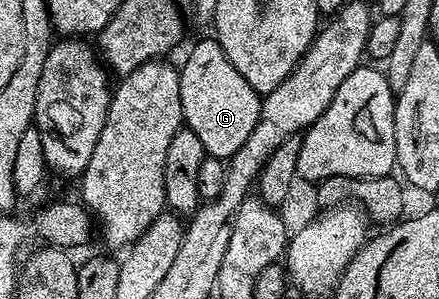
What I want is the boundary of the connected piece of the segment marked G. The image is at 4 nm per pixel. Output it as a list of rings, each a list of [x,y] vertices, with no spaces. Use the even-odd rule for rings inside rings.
[[[208,36],[192,46],[180,71],[180,95],[182,96],[183,125],[202,140],[205,155],[210,158],[230,159],[242,144],[246,144],[254,124],[260,119],[261,95],[256,93],[245,78],[226,60],[215,37]]]

